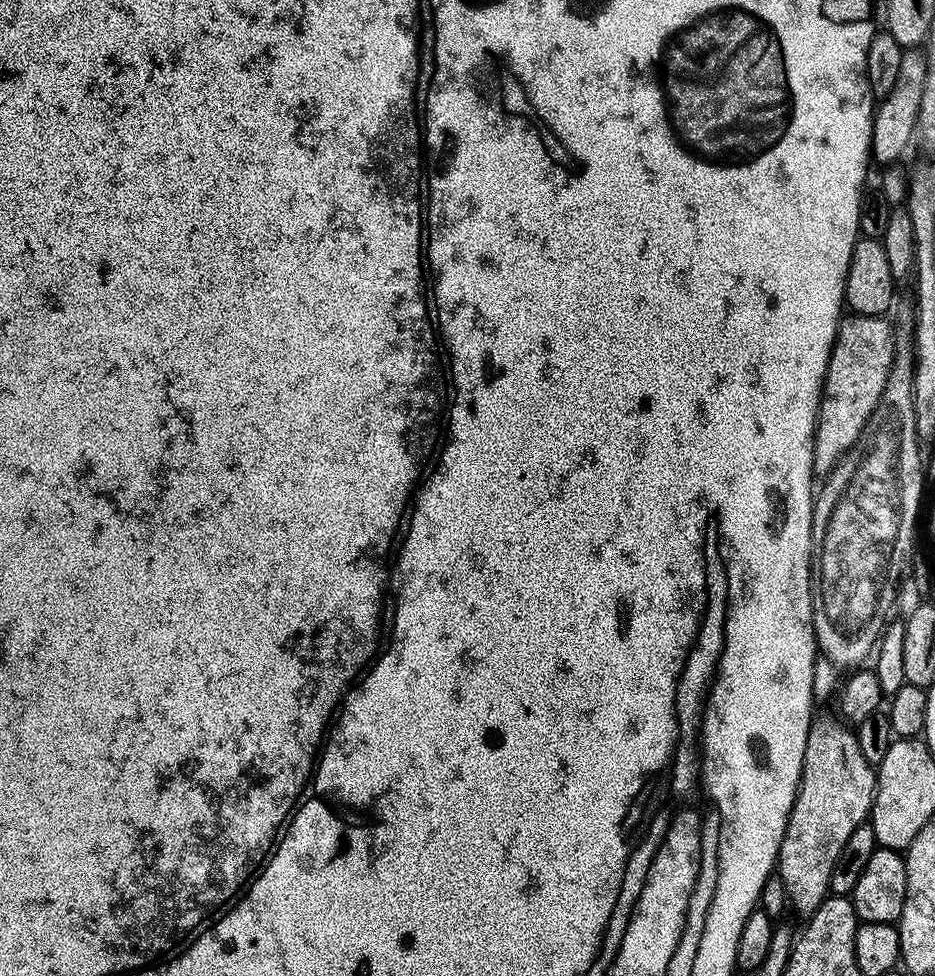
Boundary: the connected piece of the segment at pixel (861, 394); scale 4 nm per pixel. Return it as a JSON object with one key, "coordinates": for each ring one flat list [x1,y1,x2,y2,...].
{"coordinates":[[850,314,841,319,836,329,813,432,815,479,826,478,833,472,844,452,859,440,868,422,868,412,877,411,881,405,894,366,894,344,891,334,886,332,886,321,885,317]]}

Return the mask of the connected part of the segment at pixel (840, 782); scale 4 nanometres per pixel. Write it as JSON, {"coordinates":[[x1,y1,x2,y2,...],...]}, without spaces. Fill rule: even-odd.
{"coordinates":[[817,715,812,721,806,750,803,751,802,774,799,790,795,794,784,837,779,846,776,874,783,884,787,901,802,915,812,916,818,906,828,898,832,884,832,871,844,852,844,847,852,840,852,835,860,828,860,823,869,819,872,811,872,798,876,794,876,768,862,754,862,746,858,746,855,731,843,719,835,720,832,716]]}

